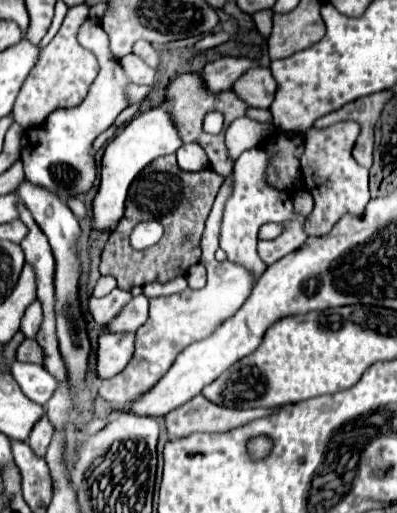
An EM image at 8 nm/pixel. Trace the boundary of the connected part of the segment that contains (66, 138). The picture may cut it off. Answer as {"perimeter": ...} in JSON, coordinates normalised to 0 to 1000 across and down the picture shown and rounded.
{"perimeter":[[[242,37],[217,41],[199,57],[194,78],[232,99],[249,121],[249,144],[234,156],[219,191],[189,211],[144,211],[128,218],[108,246],[73,250],[53,269],[53,312],[63,324],[63,347],[83,359],[113,363],[169,394],[174,382],[214,378],[239,355],[239,308],[229,300],[234,273],[264,257],[290,230],[320,211],[315,168],[320,148],[305,125],[275,101],[275,74]]]}

